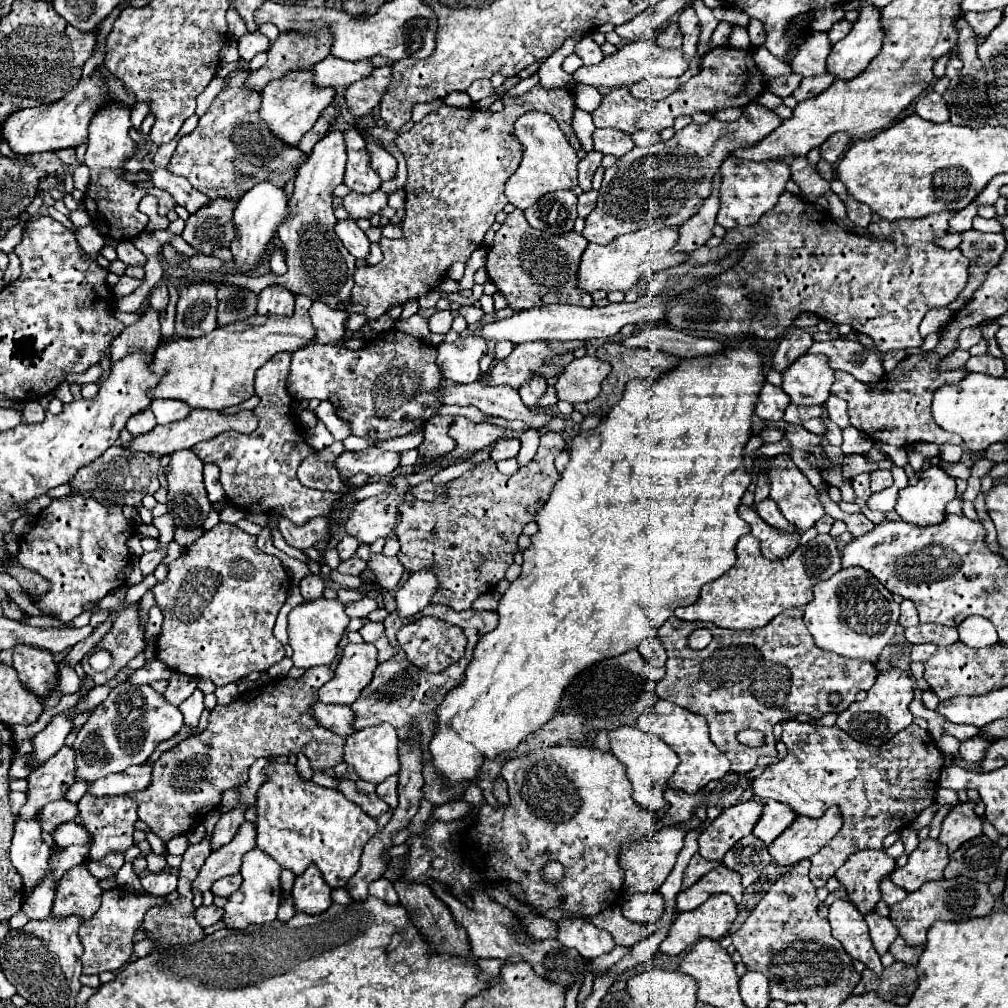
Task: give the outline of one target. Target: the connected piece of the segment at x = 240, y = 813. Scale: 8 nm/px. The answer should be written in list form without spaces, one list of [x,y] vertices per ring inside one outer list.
[[[237,804],[233,810],[221,814],[219,822],[215,824],[215,830],[213,830],[213,838],[211,838],[211,848],[217,850],[217,846],[225,846],[227,842],[233,840],[233,836],[237,834],[239,826],[243,822],[247,822],[245,818],[245,812],[249,810],[247,804]]]

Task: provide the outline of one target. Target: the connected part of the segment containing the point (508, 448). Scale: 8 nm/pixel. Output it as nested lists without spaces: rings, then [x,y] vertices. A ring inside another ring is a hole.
[[[503,438],[499,440],[493,450],[491,450],[491,458],[493,462],[499,462],[499,460],[509,460],[509,458],[517,458],[521,450],[521,442],[519,438]]]

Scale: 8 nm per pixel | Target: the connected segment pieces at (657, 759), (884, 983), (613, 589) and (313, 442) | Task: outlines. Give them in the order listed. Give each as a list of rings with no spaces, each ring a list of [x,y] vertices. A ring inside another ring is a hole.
[[[617,728],[609,732],[611,738],[611,752],[627,766],[627,776],[631,780],[633,786],[633,798],[637,800],[637,804],[645,810],[651,812],[659,812],[667,806],[667,800],[663,796],[665,788],[667,788],[667,778],[671,778],[679,766],[679,758],[675,756],[675,752],[659,738],[639,730],[639,728]]]
[[[893,962],[883,970],[881,976],[875,976],[871,974],[869,968],[865,968],[861,974],[861,982],[855,986],[853,994],[863,994],[873,990],[881,998],[905,1006],[911,1000],[915,988],[917,988],[915,966],[905,962]]]
[[[743,344],[743,348],[729,348],[717,356],[707,356],[707,358],[691,358],[691,360],[681,360],[679,366],[671,372],[667,372],[661,378],[655,380],[631,380],[625,388],[625,394],[621,398],[619,404],[615,404],[611,408],[611,412],[607,414],[605,420],[601,420],[601,424],[591,432],[591,436],[575,436],[573,440],[573,448],[571,448],[571,460],[567,464],[567,468],[563,470],[561,478],[557,480],[551,498],[547,500],[545,506],[541,506],[535,514],[535,522],[539,524],[539,532],[531,536],[531,546],[523,552],[523,572],[517,580],[511,582],[511,586],[507,588],[507,592],[501,596],[499,600],[499,624],[493,632],[487,632],[483,636],[479,636],[479,642],[473,650],[473,660],[469,662],[467,670],[465,670],[465,678],[461,680],[461,684],[457,684],[453,690],[449,690],[443,698],[443,702],[435,708],[435,732],[433,738],[429,740],[427,748],[431,754],[431,764],[435,768],[435,772],[443,778],[443,784],[447,786],[455,786],[455,784],[471,784],[465,788],[463,796],[459,800],[467,802],[473,806],[473,812],[467,814],[461,820],[451,820],[451,822],[443,822],[443,820],[435,820],[429,818],[423,824],[423,830],[417,834],[411,834],[405,840],[405,846],[409,848],[407,858],[405,858],[405,866],[399,878],[403,878],[403,882],[421,882],[421,884],[429,884],[433,880],[437,882],[445,882],[447,878],[459,878],[459,882],[451,882],[447,884],[447,890],[459,898],[465,906],[471,908],[473,904],[473,890],[485,890],[485,878],[483,874],[479,874],[463,856],[461,850],[457,846],[461,834],[465,828],[473,826],[479,818],[479,810],[483,806],[483,790],[475,784],[479,784],[479,772],[481,772],[481,764],[485,760],[495,760],[499,754],[503,754],[505,750],[515,750],[521,742],[527,740],[527,736],[531,736],[533,732],[537,732],[539,728],[543,728],[551,718],[555,718],[557,708],[561,704],[561,698],[567,690],[567,686],[575,680],[575,676],[579,676],[585,668],[593,666],[595,662],[607,660],[607,658],[615,658],[623,652],[629,652],[633,648],[637,648],[645,638],[655,636],[657,630],[661,628],[661,624],[673,616],[673,610],[679,606],[689,606],[699,598],[701,586],[719,578],[723,572],[727,572],[735,560],[735,544],[741,536],[745,536],[749,532],[749,526],[743,518],[739,518],[737,514],[737,506],[741,504],[741,496],[747,490],[751,476],[745,468],[743,462],[743,446],[749,440],[751,434],[751,414],[757,402],[757,394],[761,390],[765,382],[763,370],[761,370],[761,356],[755,350],[747,350],[747,344]]]
[[[318,420],[314,428],[306,432],[304,438],[305,441],[317,451],[330,446],[335,441],[332,434],[320,420]]]

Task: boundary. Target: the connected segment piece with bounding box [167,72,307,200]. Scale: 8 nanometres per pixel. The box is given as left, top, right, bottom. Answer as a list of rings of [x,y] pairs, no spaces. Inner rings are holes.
[[[247,72],[229,74],[229,86],[219,92],[205,116],[199,118],[199,126],[191,134],[179,138],[177,150],[167,166],[171,172],[185,176],[195,190],[203,192],[211,200],[223,196],[241,198],[245,190],[263,178],[271,178],[273,182],[279,182],[279,186],[285,186],[285,182],[303,164],[303,158],[307,158],[301,150],[283,146],[283,142],[267,130],[267,124],[259,118],[259,94],[243,88],[245,78]],[[239,172],[255,174],[255,178],[247,182],[247,186],[235,186],[235,174]]]

